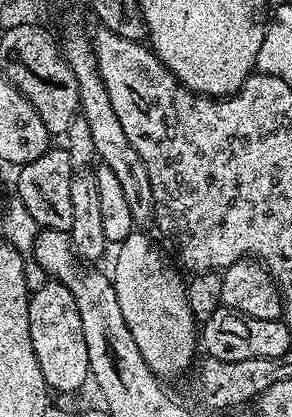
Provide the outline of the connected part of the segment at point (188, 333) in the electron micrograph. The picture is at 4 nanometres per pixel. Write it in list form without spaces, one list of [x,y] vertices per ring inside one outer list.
[[[140,230],[130,233],[116,250],[111,281],[131,337],[153,374],[162,380],[177,378],[194,365],[199,354],[199,323],[187,304],[186,283],[183,278],[181,282],[166,256]]]

